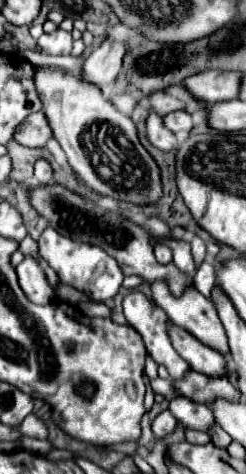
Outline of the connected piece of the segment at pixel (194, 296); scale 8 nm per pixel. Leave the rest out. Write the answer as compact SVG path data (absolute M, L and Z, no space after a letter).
M154 282L152 284L152 300L154 300L154 304L158 304L166 314L168 314L168 318L176 324L176 326L180 326L180 328L184 328L186 332L190 332L194 338L198 338L202 344L206 344L206 346L210 346L210 348L214 348L216 352L220 352L220 354L226 354L228 356L228 338L226 338L226 332L224 332L224 328L222 328L222 322L220 322L220 318L218 318L218 314L216 314L216 308L214 308L214 304L210 302L210 298L206 298L206 296L202 296L198 290L194 290L194 288L190 288L190 292L186 292L184 296L180 296L180 298L174 298L174 296L170 296L170 292L166 290L168 286L166 284L162 284L162 282Z

